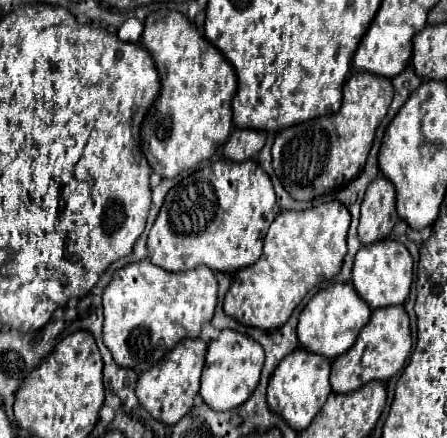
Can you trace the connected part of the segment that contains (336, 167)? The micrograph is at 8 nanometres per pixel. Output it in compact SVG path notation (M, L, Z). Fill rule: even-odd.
M354 72L344 84L342 108L336 114L280 130L272 146L272 164L288 194L294 200L312 200L322 196L324 190L332 190L356 178L356 174L364 168L376 128L386 116L392 96L394 88L388 78Z

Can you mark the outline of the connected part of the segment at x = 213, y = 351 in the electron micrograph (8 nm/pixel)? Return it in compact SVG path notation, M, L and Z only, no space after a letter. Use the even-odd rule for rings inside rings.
M222 330L220 336L208 344L206 364L202 370L202 386L200 386L202 400L212 410L218 412L232 410L244 404L258 386L262 364L264 364L264 350L254 338L240 334L236 330Z

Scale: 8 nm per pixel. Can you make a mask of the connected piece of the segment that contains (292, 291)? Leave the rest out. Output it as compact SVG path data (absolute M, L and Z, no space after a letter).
M338 200L324 202L320 206L300 210L300 212L296 212L296 210L280 212L268 228L268 234L264 238L264 250L262 250L262 256L258 258L256 266L242 268L236 274L234 284L230 286L230 290L224 298L224 312L246 326L256 326L256 328L264 328L264 330L284 326L284 322L290 318L294 308L314 286L318 286L324 280L330 280L334 274L340 272L342 260L346 256L348 226L350 226L350 214L348 214L346 206Z

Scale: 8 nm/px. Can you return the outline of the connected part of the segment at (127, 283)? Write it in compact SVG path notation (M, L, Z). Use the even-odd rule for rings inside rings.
M150 260L132 262L116 270L104 290L104 344L120 366L144 372L180 340L200 336L202 326L214 314L216 294L216 276L206 266L188 272L164 272Z

